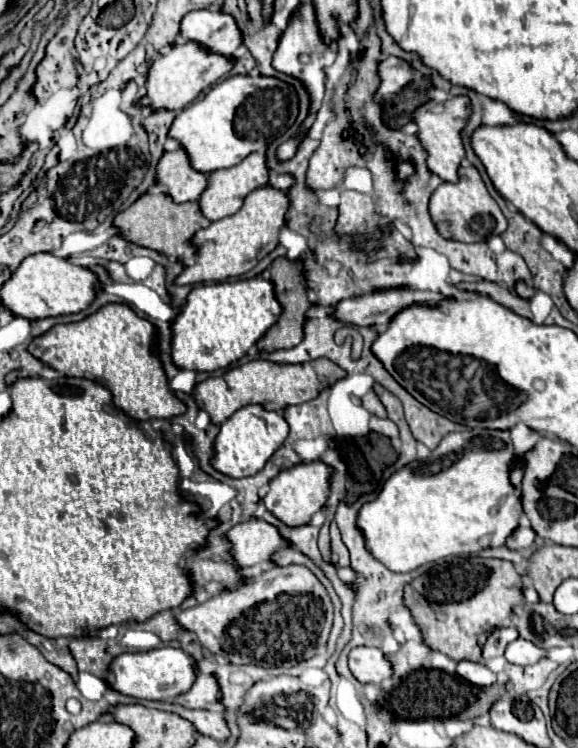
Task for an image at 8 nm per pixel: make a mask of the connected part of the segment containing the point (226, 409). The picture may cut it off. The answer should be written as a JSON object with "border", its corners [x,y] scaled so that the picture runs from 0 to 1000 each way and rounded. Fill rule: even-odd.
{"border":[[[566,479],[538,481],[538,487],[476,487],[465,481],[438,481],[413,492],[393,495],[386,503],[344,511],[337,519],[337,532],[344,540],[355,543],[365,556],[365,564],[382,567],[403,551],[427,540],[455,540],[455,545],[462,548],[490,551],[490,543],[545,535],[566,516],[580,513],[597,500],[600,497],[593,497],[593,492],[587,492]]]}

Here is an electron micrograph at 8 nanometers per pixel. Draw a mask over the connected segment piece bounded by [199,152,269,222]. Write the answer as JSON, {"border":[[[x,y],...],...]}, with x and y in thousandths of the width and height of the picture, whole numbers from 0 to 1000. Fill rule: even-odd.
{"border":[[[438,203],[434,209],[427,209],[417,219],[410,222],[400,222],[400,225],[386,225],[379,230],[365,230],[362,233],[362,249],[358,249],[358,257],[351,257],[344,273],[348,273],[348,281],[351,286],[372,297],[372,294],[382,294],[389,289],[400,289],[407,283],[413,283],[413,278],[420,275],[424,265],[448,249],[462,246],[462,238],[465,238],[465,225],[462,225],[462,209],[458,203]]]}

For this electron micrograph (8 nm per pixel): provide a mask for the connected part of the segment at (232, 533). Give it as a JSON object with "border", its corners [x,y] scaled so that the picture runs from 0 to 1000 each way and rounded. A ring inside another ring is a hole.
{"border":[[[448,693],[410,701],[393,711],[393,719],[403,727],[403,743],[417,759],[462,751],[476,738],[500,730],[500,722],[483,714],[479,703]]]}

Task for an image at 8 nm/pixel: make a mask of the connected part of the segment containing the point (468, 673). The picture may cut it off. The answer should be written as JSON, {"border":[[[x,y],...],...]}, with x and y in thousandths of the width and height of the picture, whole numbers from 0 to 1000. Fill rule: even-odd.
{"border":[[[798,882],[791,888],[791,901],[825,917],[846,917],[860,909],[860,901],[853,896],[846,896],[832,885],[815,885],[815,882]]]}

